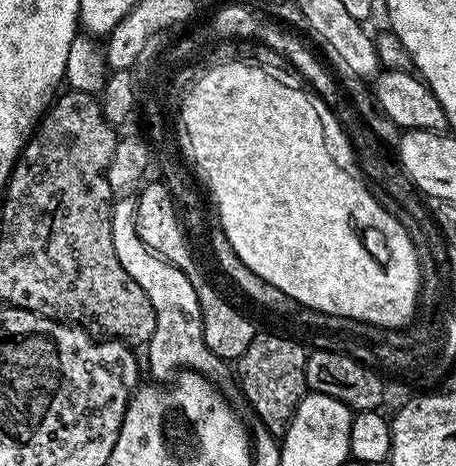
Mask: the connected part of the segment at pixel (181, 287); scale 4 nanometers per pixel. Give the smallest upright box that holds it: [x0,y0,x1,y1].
[112,199,226,382]

